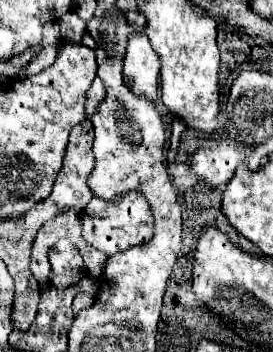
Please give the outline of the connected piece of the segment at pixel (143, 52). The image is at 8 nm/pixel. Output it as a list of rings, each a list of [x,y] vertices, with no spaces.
[[[134,31],[128,41],[128,53],[124,59],[124,81],[128,81],[134,93],[156,101],[160,75],[160,57],[152,49],[144,31]]]

